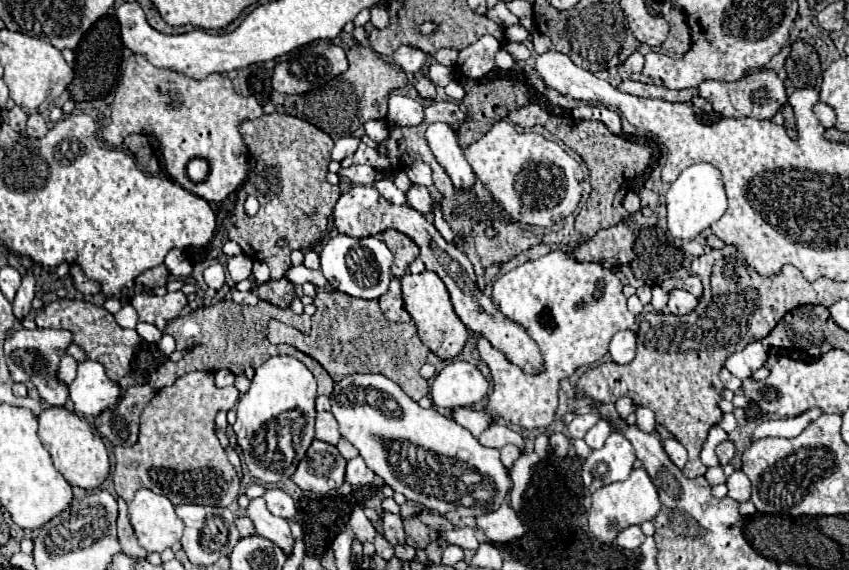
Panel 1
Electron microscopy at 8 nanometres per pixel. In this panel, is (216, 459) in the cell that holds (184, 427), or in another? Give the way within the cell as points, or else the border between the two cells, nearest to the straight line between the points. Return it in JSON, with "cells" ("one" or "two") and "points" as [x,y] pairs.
{"cells":"one","points":[[203,443]]}

